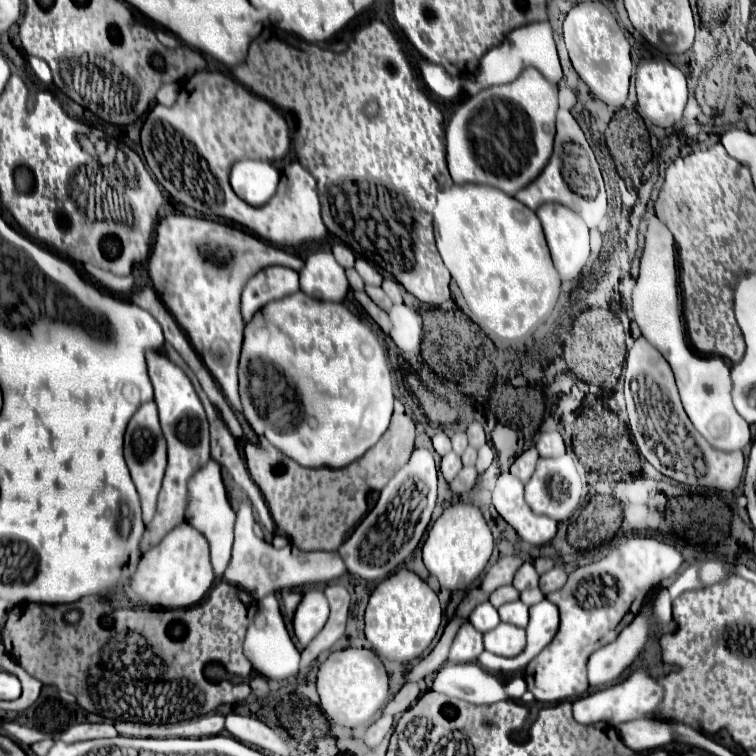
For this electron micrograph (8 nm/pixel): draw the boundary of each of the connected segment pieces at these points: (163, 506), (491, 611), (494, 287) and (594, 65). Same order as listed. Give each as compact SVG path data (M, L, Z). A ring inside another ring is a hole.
M146 350L146 364L148 374L154 386L154 402L160 412L160 424L164 438L168 442L168 468L162 482L162 490L158 496L158 508L152 518L152 522L146 526L146 532L140 542L140 552L144 554L148 548L156 546L172 528L184 522L184 510L188 504L188 478L200 470L210 460L210 440L208 440L208 420L204 414L204 408L200 404L198 394L194 392L192 382L188 376L178 368L174 362L170 362L162 352Z
M482 602L478 604L472 614L470 614L470 624L478 630L478 632L488 632L492 628L496 628L500 624L500 616L498 616L498 610L490 604L490 602Z
M454 184L452 188L438 192L438 204L434 208L434 236L446 268L462 290L472 318L476 318L474 322L488 336L494 334L504 340L524 338L554 310L560 296L560 276L552 264L538 216L516 198L492 186Z
M580 2L564 20L564 42L578 76L588 84L596 98L608 106L622 108L628 96L628 82L632 76L630 44L622 34L616 18L602 2Z

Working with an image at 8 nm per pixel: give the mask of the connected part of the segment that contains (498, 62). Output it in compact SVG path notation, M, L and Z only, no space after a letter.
M532 22L520 28L514 28L500 46L492 48L490 52L486 52L486 56L480 60L480 68L476 70L474 76L464 80L464 92L468 96L478 94L482 88L494 86L494 84L506 84L516 80L524 68L536 68L546 80L550 80L552 84L558 84L562 80L562 68L560 68L560 60L556 54L556 44L552 38L552 26L550 22Z

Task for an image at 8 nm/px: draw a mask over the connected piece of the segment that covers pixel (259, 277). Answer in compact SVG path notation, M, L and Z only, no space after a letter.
M268 266L254 274L242 292L242 316L248 322L264 304L298 292L298 274L284 266Z

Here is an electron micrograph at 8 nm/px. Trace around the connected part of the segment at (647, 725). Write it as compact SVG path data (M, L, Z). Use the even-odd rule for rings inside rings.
M640 718L640 720L624 722L618 726L618 732L620 732L622 742L636 752L654 750L676 740L672 726L654 718Z

